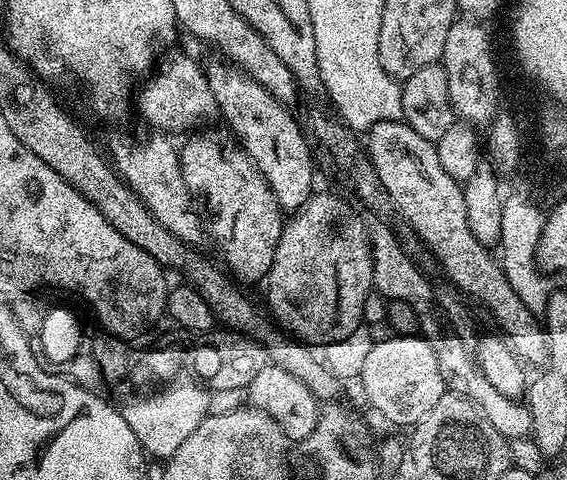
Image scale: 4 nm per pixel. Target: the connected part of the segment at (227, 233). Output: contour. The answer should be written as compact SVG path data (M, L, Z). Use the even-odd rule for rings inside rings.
M210 129L191 135L189 137L191 139L180 146L184 184L200 203L205 233L209 241L211 238L215 248L222 253L227 266L225 269L232 275L233 281L238 284L240 282L261 283L272 268L272 260L276 256L276 248L284 225L284 212L276 198L272 196L271 189L266 184L266 178L254 167L254 161L243 152L237 141L232 140L229 133L217 134Z

